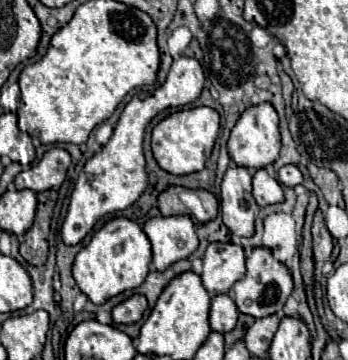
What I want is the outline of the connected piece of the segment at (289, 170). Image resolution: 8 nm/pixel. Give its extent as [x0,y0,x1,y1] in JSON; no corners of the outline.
[278,165,302,187]

